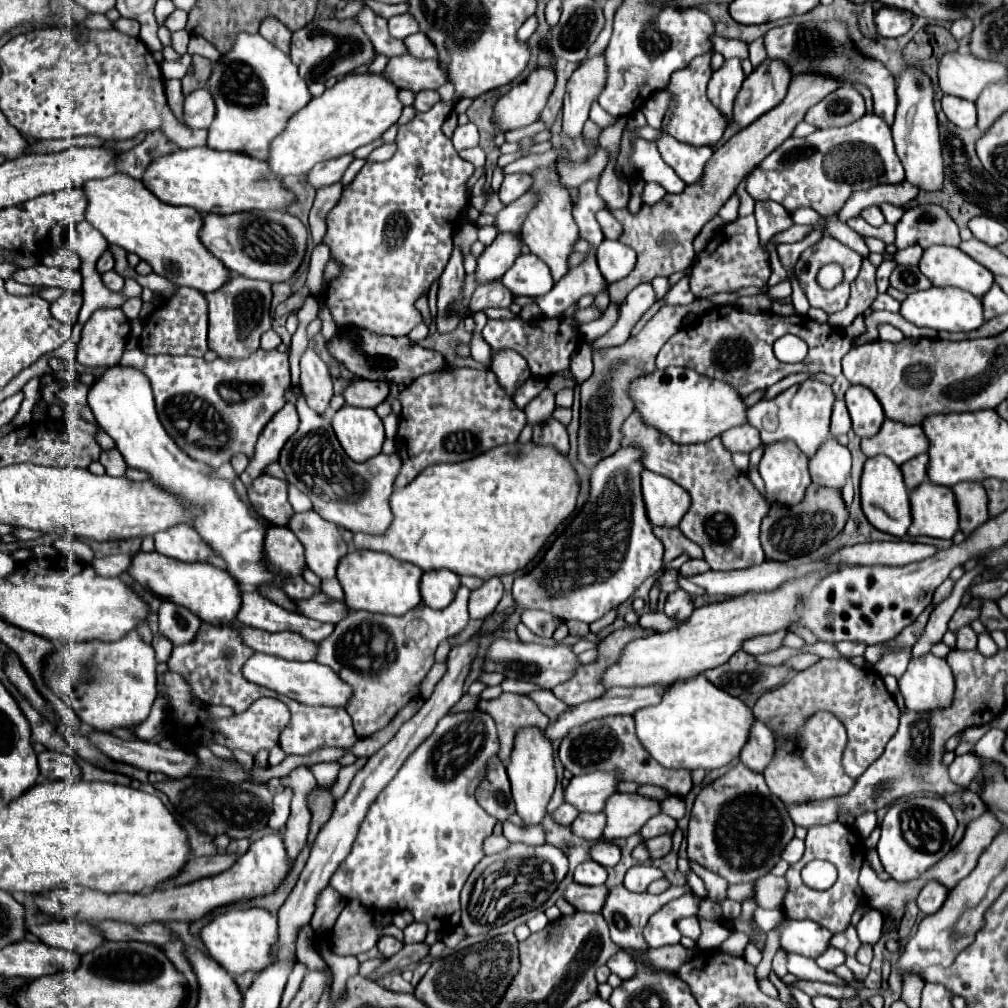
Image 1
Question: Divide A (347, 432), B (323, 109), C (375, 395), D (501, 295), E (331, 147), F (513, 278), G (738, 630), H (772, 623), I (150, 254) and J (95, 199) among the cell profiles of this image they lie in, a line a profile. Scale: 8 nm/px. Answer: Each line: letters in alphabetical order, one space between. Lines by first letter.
A
B E
C
D
F
G H
I J

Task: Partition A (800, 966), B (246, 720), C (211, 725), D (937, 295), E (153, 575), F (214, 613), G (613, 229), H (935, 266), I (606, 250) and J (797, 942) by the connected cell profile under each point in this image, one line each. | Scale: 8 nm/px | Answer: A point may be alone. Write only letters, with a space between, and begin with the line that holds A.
A
B C
D
E F
G
H
I
J

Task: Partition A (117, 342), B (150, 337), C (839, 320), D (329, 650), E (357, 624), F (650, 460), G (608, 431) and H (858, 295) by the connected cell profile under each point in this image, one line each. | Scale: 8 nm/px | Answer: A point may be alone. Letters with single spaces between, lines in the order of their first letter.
A
B
C H
D E
F
G

